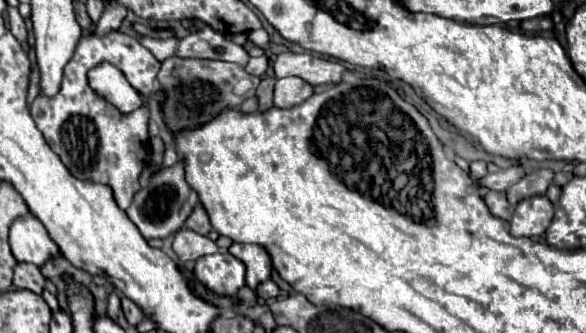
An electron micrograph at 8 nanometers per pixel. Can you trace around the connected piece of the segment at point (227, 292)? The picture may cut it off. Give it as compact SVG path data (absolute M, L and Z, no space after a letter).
M211 254L197 260L195 278L219 296L235 296L245 286L245 266L231 254Z

